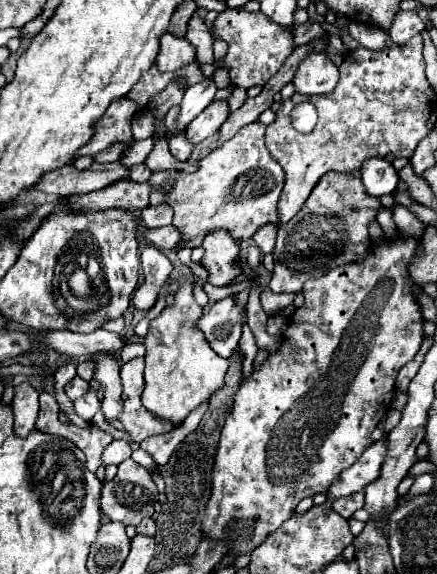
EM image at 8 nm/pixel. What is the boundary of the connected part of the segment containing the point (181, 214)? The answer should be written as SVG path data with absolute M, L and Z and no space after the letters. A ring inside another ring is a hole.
M262 122L244 126L234 138L202 158L194 172L176 168L152 172L148 180L152 186L150 206L168 204L174 210L174 228L180 232L178 250L206 230L226 228L240 240L250 238L262 224L276 222L276 204L284 186L284 172L266 150L264 132L266 124ZM168 180L172 180L174 186L164 192L162 186Z

